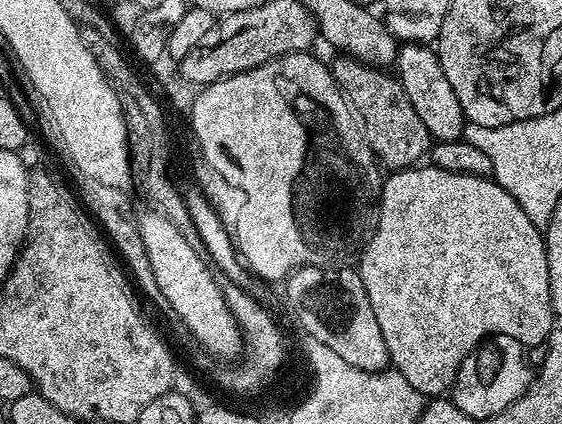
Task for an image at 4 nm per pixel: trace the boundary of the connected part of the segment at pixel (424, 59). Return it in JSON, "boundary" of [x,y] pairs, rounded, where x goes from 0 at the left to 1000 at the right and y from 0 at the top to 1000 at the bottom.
{"boundary":[[[719,101],[706,120],[703,175],[724,217],[724,236],[731,236],[731,255],[738,255],[746,283],[753,283],[770,335],[817,330],[824,323],[831,285],[824,245],[817,245],[817,226],[810,226],[810,208],[802,208],[802,196],[795,191],[788,151],[781,151],[776,116],[769,106]]]}

